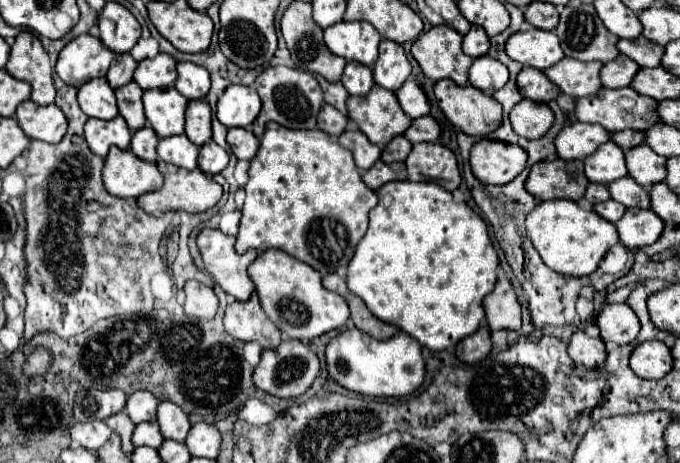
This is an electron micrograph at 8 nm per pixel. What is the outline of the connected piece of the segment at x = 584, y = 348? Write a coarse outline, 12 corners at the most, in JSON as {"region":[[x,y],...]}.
{"region":[[572,335],[568,355],[574,363],[596,369],[606,361],[600,337]]}

